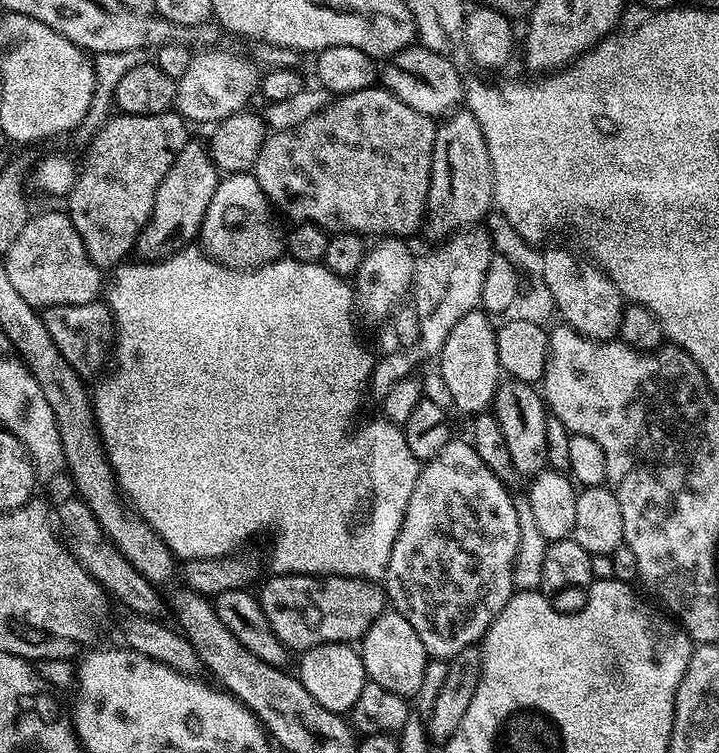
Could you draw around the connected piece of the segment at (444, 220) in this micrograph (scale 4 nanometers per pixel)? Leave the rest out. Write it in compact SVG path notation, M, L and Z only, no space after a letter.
M453 111L436 129L426 209L426 232L428 228L432 236L453 237L479 225L493 208L492 163L482 126L478 126L478 118L474 118L472 112Z

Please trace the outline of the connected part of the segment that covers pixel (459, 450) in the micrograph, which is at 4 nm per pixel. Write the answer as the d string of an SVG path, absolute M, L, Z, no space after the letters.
M454 438L442 446L442 454L423 461L398 538L394 538L394 550L390 550L382 587L387 603L414 626L431 659L447 662L462 650L479 645L512 596L512 572L521 540L515 504L513 493L478 458L467 439Z

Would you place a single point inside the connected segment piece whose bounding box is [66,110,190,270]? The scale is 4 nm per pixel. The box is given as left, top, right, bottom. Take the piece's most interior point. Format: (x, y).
(112, 198)

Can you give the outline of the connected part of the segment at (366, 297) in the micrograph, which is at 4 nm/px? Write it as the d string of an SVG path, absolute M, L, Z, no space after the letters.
M386 236L377 239L375 244L369 247L366 258L362 258L362 266L358 266L354 277L354 312L362 320L364 316L368 324L380 324L383 320L385 323L400 307L413 287L413 272L416 266L414 255L412 256L408 249L407 239Z

